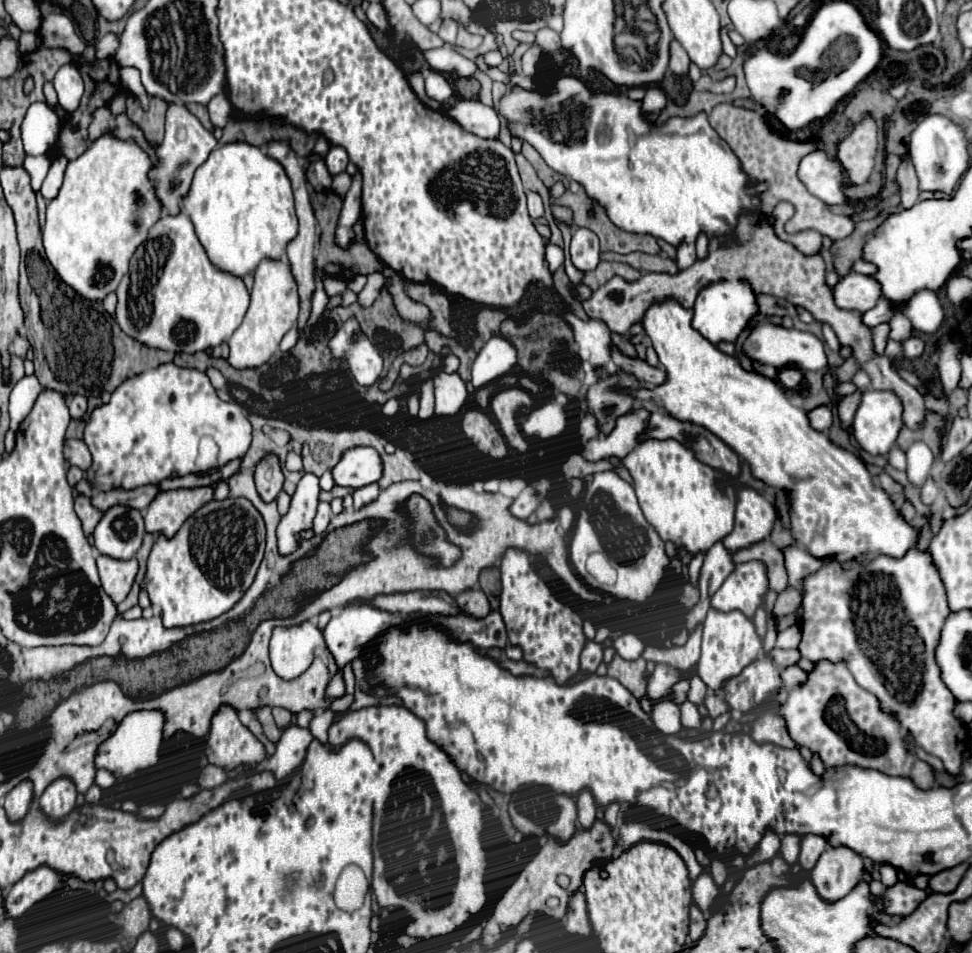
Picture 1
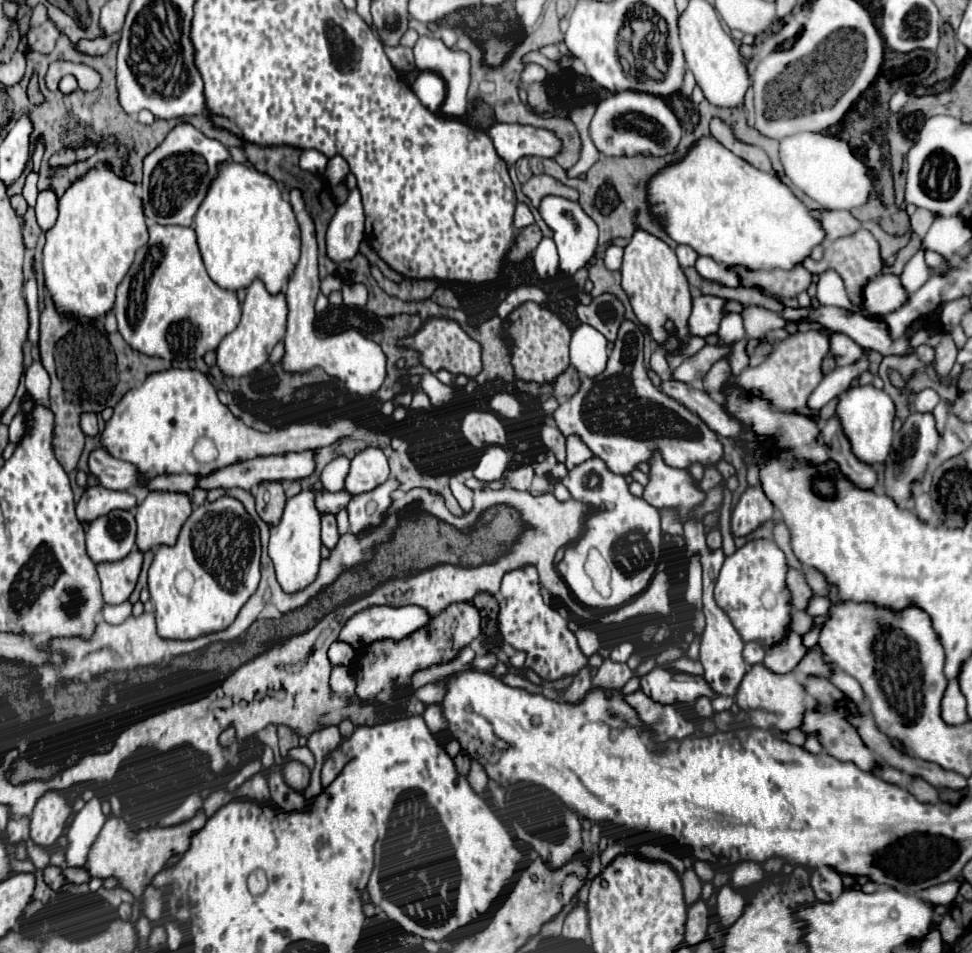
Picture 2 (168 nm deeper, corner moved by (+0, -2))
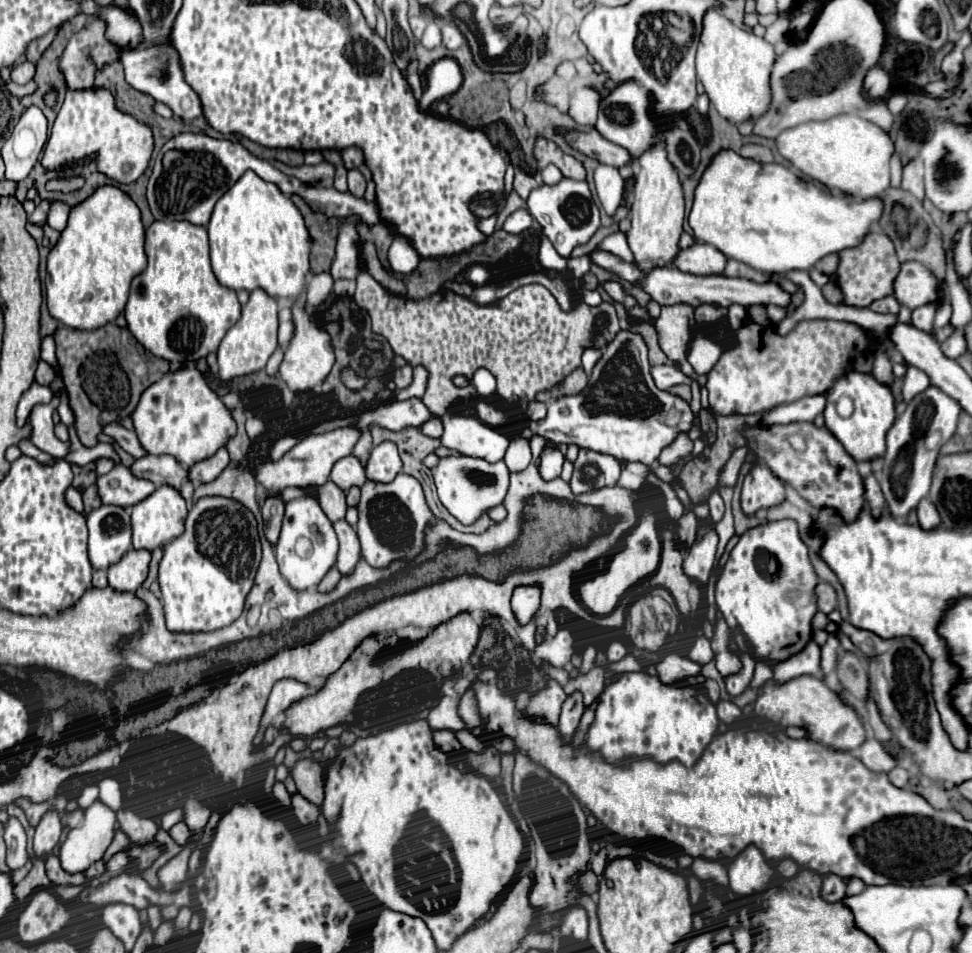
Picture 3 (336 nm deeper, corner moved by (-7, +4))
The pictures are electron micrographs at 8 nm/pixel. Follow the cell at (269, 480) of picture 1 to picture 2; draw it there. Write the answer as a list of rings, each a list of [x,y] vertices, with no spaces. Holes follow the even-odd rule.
[[[259,483],[259,487],[253,489],[253,495],[257,501],[257,513],[261,515],[261,519],[265,519],[271,525],[279,523],[285,501],[287,501],[283,485],[281,483]]]

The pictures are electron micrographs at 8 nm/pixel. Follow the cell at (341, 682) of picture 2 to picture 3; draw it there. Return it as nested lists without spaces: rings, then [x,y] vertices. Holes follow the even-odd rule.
[[[282,679],[274,685],[272,693],[270,693],[270,699],[266,703],[266,711],[264,711],[264,717],[262,717],[262,723],[264,725],[280,725],[282,723],[282,715],[284,711],[298,699],[314,693],[318,689],[314,687],[308,687],[304,683],[298,683],[294,679]]]

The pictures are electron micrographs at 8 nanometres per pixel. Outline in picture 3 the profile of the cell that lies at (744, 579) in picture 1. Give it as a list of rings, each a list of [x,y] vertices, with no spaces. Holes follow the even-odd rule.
[[[780,519],[752,527],[740,537],[716,583],[716,605],[728,627],[742,631],[754,659],[780,663],[800,653],[812,639],[812,619],[818,611],[814,593],[816,585],[818,575],[808,557],[808,545],[800,539],[798,523],[794,519]]]

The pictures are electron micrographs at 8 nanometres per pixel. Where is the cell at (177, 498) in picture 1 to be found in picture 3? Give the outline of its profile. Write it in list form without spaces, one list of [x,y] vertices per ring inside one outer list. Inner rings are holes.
[[[170,485],[158,487],[150,497],[146,497],[144,501],[140,501],[138,505],[132,507],[132,515],[130,515],[130,519],[132,519],[132,547],[152,551],[156,547],[170,543],[172,539],[182,535],[186,515],[188,515],[186,501],[180,497],[180,493]]]

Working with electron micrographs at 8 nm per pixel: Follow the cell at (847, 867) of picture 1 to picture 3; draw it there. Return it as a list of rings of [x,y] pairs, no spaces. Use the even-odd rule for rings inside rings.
[[[826,875],[824,877],[824,885],[822,885],[822,899],[828,903],[836,903],[842,901],[846,895],[846,883],[844,879],[836,877],[836,875]]]

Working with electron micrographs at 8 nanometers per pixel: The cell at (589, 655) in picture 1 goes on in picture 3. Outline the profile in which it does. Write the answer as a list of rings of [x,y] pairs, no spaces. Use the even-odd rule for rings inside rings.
[[[572,693],[564,705],[562,705],[562,713],[560,713],[560,723],[558,723],[558,731],[564,743],[572,741],[572,735],[580,723],[580,717],[584,713],[584,705],[582,705],[582,695],[580,693]]]

